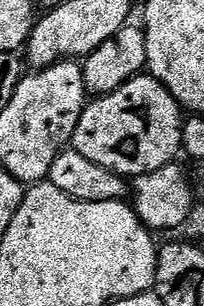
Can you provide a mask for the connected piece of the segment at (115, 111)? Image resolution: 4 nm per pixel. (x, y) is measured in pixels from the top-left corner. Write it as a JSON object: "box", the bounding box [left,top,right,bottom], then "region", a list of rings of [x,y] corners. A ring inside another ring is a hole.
{"box":[71,74,184,176],"region":[[[140,74],[132,78],[124,88],[92,99],[88,103],[77,122],[77,130],[73,134],[71,144],[74,151],[85,154],[89,162],[97,162],[97,166],[105,166],[105,170],[113,170],[118,176],[144,176],[153,170],[161,170],[161,166],[172,163],[180,155],[183,147],[184,119],[184,109],[175,101],[171,91],[156,76]]]}

